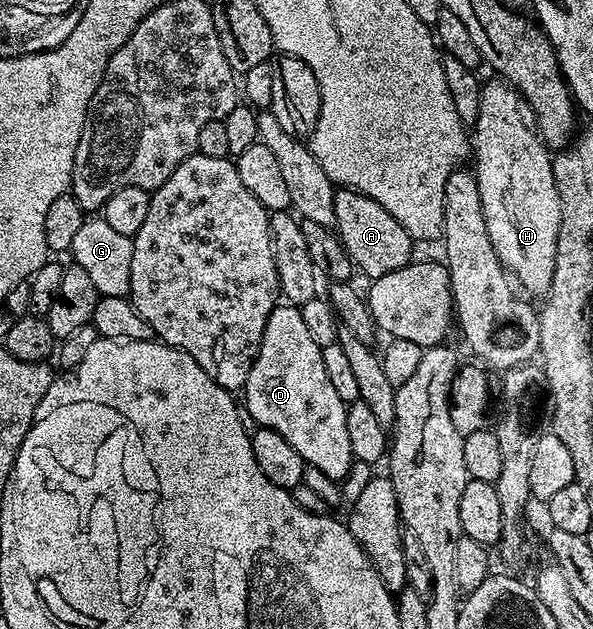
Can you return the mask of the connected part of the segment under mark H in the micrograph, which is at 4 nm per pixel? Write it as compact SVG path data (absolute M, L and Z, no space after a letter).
M492 78L489 84L487 81L481 87L478 118L470 136L470 148L474 153L474 160L476 156L474 171L478 182L478 194L482 198L486 230L490 230L490 242L494 242L494 250L498 258L508 269L508 275L525 293L547 293L550 282L554 278L556 265L556 247L560 229L560 195L554 182L550 149L540 139L532 107L506 81Z

